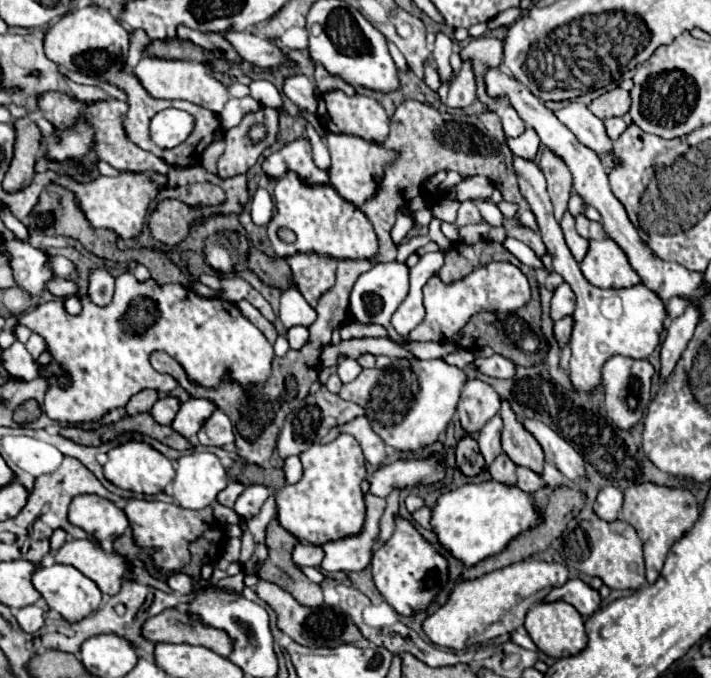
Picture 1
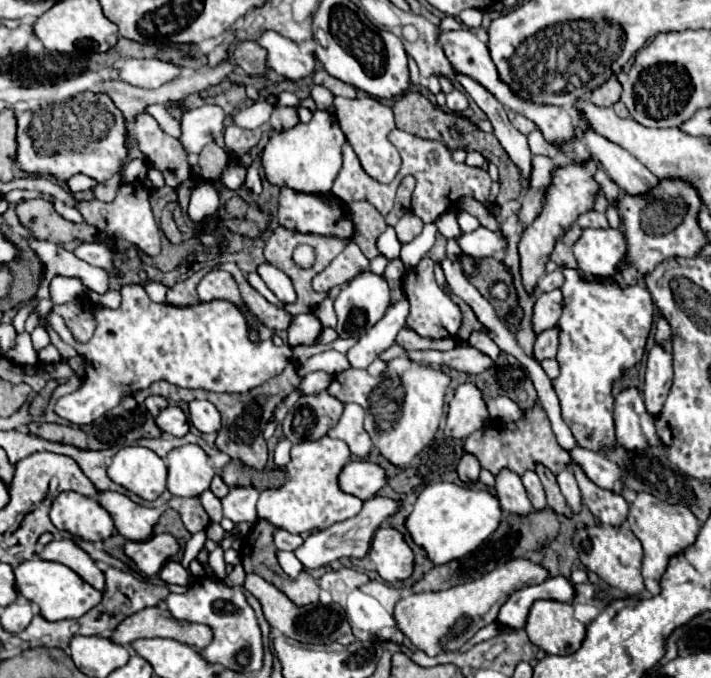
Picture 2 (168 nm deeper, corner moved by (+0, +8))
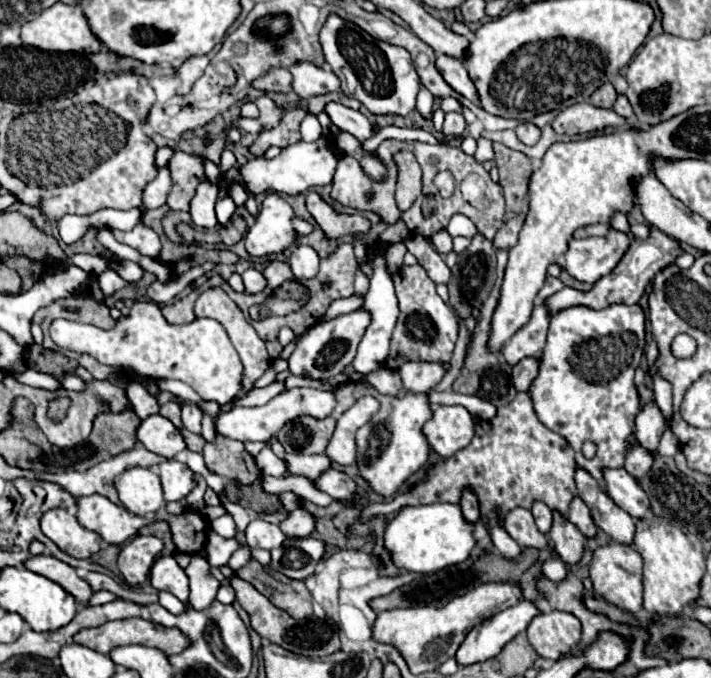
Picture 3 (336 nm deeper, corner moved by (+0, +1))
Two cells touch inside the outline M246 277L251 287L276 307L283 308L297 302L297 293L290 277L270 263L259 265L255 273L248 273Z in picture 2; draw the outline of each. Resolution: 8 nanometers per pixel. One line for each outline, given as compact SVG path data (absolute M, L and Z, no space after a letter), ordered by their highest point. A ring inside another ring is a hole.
M265 262L259 265L256 273L265 281L267 287L275 293L279 301L282 301L282 304L293 305L297 302L295 286L290 277L285 275L283 271Z
M248 273L246 274L246 277L249 284L251 284L251 287L254 287L256 291L265 298L266 301L269 301L269 303L275 305L276 307L284 307L282 301L279 301L279 298L277 298L275 293L273 293L273 291L267 287L265 281L261 279L261 276L259 276L258 273Z

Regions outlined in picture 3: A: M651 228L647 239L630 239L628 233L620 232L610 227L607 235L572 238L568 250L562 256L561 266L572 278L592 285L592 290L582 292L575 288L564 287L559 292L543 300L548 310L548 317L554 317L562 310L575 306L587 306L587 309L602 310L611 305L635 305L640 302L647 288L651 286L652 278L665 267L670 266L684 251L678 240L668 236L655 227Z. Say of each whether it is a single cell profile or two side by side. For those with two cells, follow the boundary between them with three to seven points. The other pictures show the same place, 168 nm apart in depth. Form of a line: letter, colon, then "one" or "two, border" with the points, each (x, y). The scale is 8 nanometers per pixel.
A: two, border (631, 240), (624, 254), (614, 267), (592, 285)

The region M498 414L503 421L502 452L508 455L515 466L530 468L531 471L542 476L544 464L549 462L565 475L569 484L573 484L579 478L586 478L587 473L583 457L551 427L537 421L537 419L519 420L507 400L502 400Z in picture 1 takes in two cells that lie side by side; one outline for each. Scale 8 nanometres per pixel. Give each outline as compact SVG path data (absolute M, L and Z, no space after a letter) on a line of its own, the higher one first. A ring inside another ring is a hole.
M502 400L498 414L503 421L502 452L508 455L515 466L530 468L542 476L546 460L537 439L526 431L507 400Z
M537 419L522 420L522 425L543 448L546 462L557 467L560 473L565 475L569 484L573 484L579 478L586 478L583 457L561 435Z

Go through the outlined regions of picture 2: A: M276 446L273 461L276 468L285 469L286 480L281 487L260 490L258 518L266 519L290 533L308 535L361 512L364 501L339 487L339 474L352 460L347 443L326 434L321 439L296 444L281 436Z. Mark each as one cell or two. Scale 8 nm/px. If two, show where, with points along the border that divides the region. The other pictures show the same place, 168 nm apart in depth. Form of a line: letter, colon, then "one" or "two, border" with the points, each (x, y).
A: two, border (293, 443), (290, 449), (290, 459), (285, 468)

